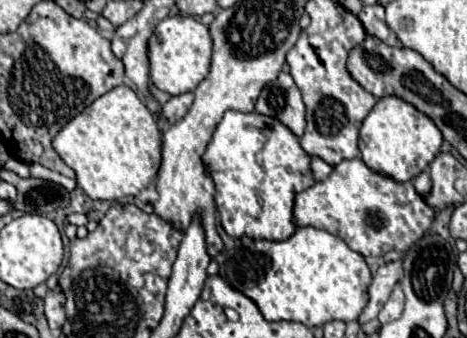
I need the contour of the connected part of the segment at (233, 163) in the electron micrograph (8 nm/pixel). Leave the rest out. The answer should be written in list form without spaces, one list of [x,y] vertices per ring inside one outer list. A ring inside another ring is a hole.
[[[226,111],[206,149],[204,163],[208,165],[208,171],[216,185],[214,203],[220,213],[222,227],[230,237],[248,235],[252,239],[284,241],[296,231],[292,215],[294,197],[302,189],[312,187],[316,181],[310,171],[310,155],[300,147],[298,137],[292,135],[292,131],[288,131],[288,127],[284,127],[276,117],[260,115],[256,111]]]

